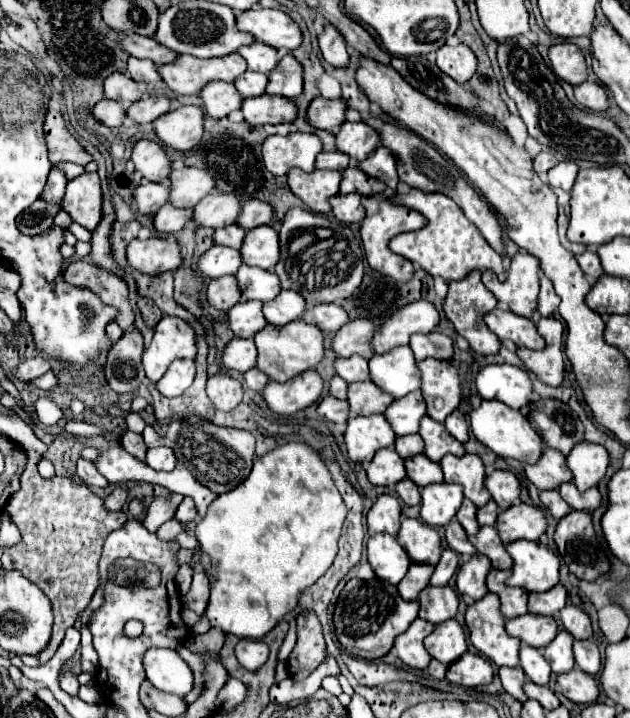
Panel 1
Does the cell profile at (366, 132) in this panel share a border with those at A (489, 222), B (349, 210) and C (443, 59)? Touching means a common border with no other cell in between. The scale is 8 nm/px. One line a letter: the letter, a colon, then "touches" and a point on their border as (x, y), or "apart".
A: touches (379, 137)
B: apart
C: apart

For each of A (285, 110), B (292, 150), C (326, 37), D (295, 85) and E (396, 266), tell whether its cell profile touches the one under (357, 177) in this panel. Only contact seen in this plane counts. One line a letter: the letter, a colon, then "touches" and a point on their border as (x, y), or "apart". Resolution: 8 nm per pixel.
A: apart
B: apart
C: apart
D: apart
E: touches (375, 194)

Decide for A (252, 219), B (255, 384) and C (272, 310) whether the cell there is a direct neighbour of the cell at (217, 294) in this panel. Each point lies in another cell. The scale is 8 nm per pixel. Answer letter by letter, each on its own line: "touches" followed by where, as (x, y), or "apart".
A: apart
B: apart
C: apart

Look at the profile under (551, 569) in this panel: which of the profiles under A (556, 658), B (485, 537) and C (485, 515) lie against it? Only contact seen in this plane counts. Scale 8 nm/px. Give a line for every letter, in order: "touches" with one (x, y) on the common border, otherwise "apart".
A: apart
B: touches (510, 556)
C: apart

